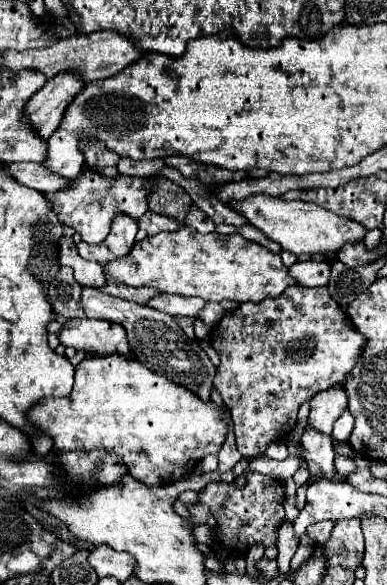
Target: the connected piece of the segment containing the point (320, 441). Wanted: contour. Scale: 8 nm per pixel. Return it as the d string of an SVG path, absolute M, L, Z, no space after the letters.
M307 426L303 440L301 440L301 446L303 446L303 458L309 464L311 476L333 480L337 470L335 470L335 464L333 464L335 450L333 450L331 438L325 436L325 434L319 434L317 430Z

